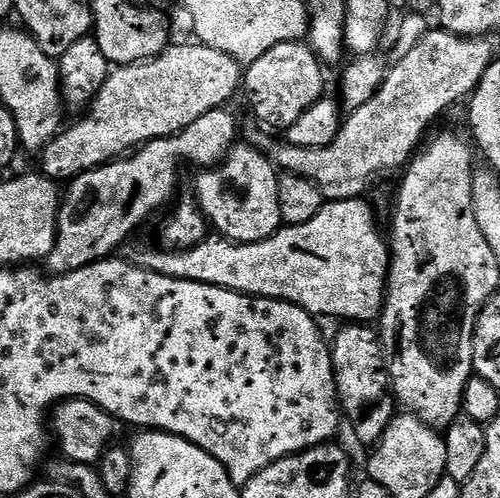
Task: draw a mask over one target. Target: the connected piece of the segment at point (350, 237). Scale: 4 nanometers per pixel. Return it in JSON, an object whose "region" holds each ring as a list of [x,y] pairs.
{"region":[[[345,198],[339,202],[327,201],[320,208],[320,212],[316,212],[316,216],[312,216],[312,220],[308,220],[308,224],[283,225],[275,234],[259,242],[231,242],[230,239],[221,236],[208,236],[203,242],[187,250],[157,249],[153,250],[150,246],[138,246],[131,254],[128,254],[129,261],[133,262],[135,266],[142,266],[145,270],[151,270],[160,276],[168,276],[176,280],[192,280],[200,284],[212,284],[225,290],[251,294],[253,298],[278,298],[282,302],[291,302],[300,308],[304,308],[309,314],[313,314],[319,319],[346,318],[342,320],[350,324],[370,324],[381,318],[382,305],[386,303],[386,283],[390,281],[390,247],[387,239],[385,237],[382,239],[382,234],[378,231],[378,218],[374,215],[373,208],[362,198]]]}

